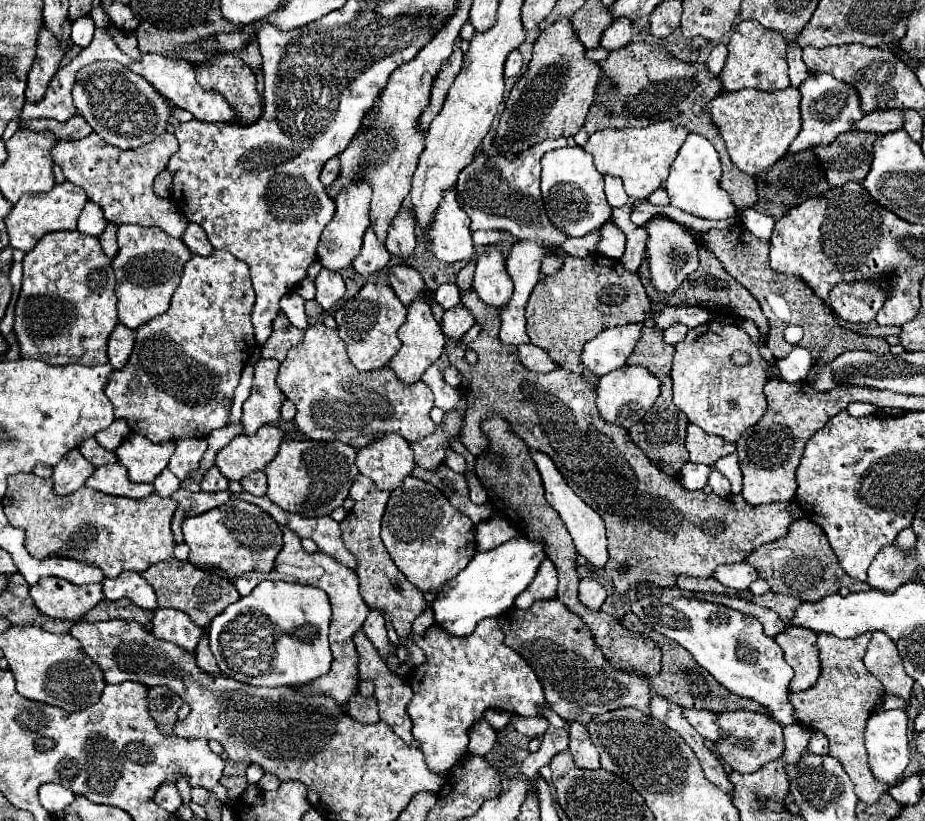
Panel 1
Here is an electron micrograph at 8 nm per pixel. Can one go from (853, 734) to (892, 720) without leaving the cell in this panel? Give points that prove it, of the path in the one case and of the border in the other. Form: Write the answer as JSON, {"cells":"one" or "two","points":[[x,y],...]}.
{"cells":"two","points":[[874,712],[869,718],[864,732],[869,769],[871,769],[871,773],[877,781],[884,783],[890,788]]}

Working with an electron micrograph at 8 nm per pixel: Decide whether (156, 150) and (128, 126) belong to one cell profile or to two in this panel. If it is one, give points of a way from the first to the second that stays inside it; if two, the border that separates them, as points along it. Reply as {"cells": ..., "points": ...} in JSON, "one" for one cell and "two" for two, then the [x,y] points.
{"cells":"two","points":[[92,132],[97,133],[103,141],[119,149],[133,150],[154,141],[159,135],[170,129]]}

